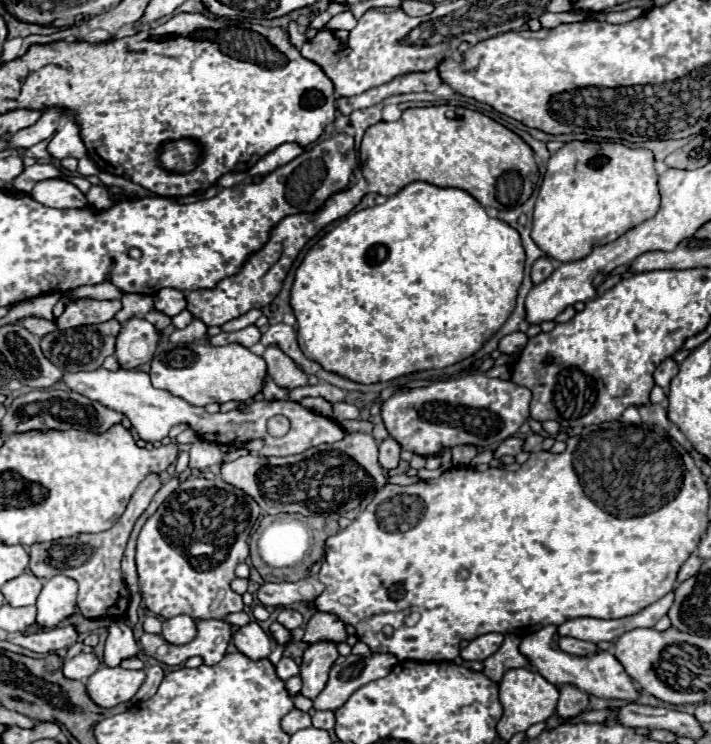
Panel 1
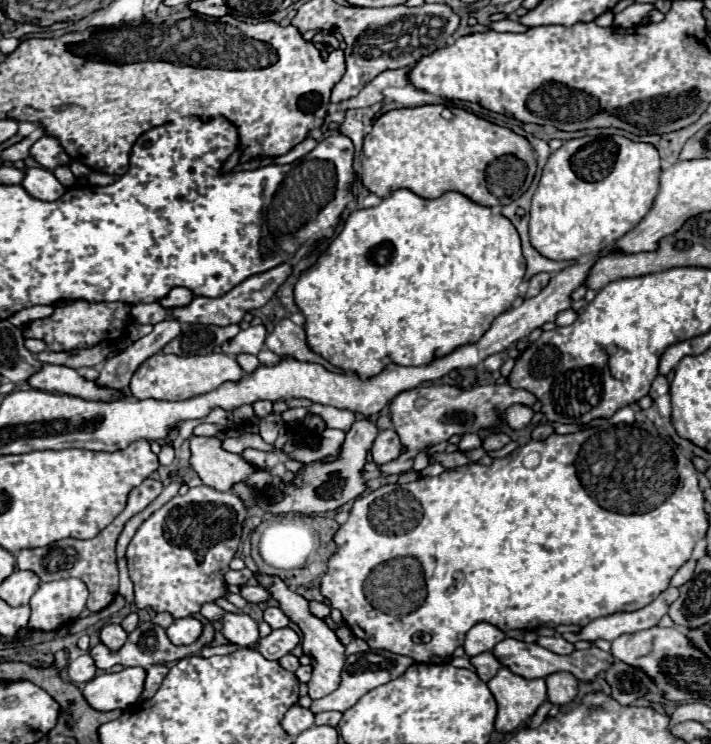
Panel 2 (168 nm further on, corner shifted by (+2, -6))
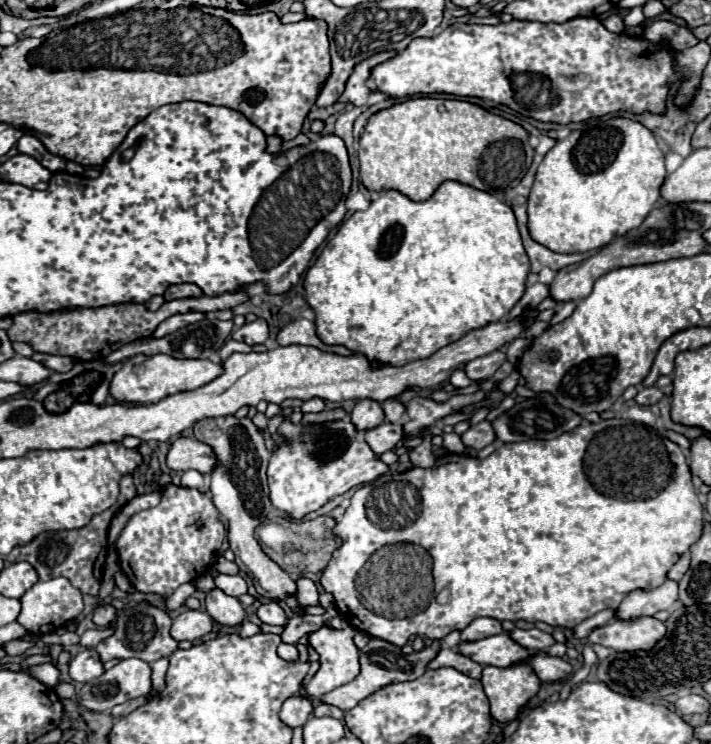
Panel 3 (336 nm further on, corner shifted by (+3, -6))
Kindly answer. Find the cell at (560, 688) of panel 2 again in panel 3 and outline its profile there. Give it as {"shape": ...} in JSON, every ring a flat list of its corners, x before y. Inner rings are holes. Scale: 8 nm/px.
{"shape":[[537,652,531,660,531,666,541,682,565,680,569,676,567,670,573,670,573,666,569,662,565,662,563,658,551,658,545,652]]}

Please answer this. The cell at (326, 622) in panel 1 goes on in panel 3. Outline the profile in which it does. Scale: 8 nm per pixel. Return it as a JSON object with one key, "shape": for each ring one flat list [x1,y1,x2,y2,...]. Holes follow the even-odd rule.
{"shape":[[299,578,297,580,297,602,301,606,319,606,317,586,309,578]]}

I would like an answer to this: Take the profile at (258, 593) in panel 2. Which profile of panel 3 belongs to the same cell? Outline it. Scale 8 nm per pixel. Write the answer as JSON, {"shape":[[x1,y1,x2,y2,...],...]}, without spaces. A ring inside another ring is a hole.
{"shape":[[219,574,215,578,215,586,219,590,223,590,225,594,235,596,235,598,247,594,247,584,245,584,245,580,241,576,225,576,225,574]]}

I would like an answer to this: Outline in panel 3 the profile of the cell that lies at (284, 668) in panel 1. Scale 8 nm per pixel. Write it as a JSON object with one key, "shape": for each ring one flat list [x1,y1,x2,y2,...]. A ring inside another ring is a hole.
{"shape":[[279,644,277,652,279,652,279,656,281,656,283,660,291,660,291,662,297,662,297,660,299,660,299,650,297,650,297,646,293,646,293,644]]}

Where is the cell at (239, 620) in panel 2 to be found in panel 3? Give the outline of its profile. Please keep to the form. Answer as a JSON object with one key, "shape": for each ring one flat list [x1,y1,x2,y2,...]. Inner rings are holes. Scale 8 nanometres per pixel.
{"shape":[[219,588,207,592,205,606,207,606,207,614,223,626,239,626,247,618,241,602,233,596,225,596]]}

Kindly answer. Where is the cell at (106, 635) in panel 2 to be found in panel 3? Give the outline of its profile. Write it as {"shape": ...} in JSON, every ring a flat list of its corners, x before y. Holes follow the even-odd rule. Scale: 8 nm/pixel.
{"shape":[[99,606,99,608,95,608,93,622,97,626,109,626,113,620,115,620,115,608,113,606]]}

